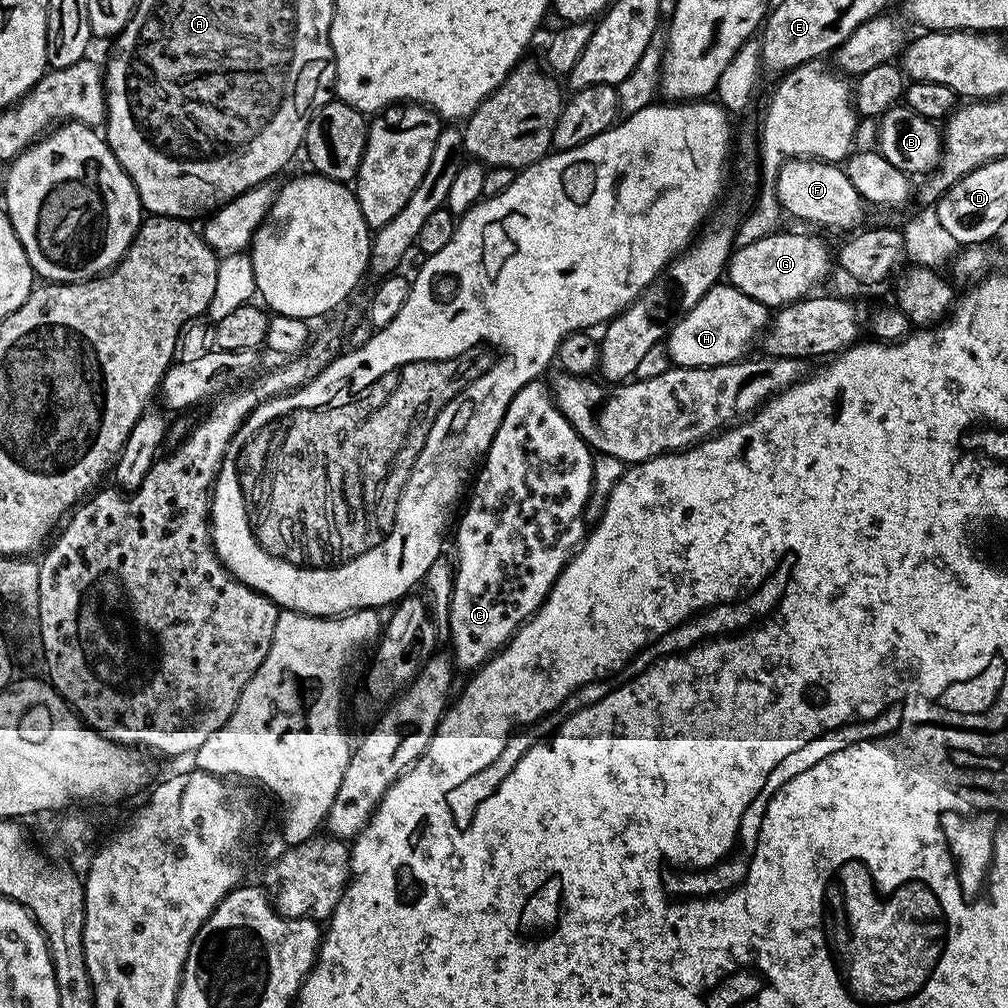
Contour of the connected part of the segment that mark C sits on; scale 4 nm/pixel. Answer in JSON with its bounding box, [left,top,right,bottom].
[447,382,593,674]

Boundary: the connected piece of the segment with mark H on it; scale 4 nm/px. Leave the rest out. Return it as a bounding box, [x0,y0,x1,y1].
[666,282,770,368]

